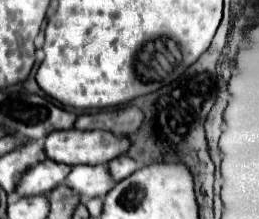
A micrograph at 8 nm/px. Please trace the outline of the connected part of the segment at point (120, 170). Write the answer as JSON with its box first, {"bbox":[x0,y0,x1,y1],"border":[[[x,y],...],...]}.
{"bbox":[107,155,137,183],"border":[[[121,155],[121,157],[115,157],[113,161],[107,163],[107,169],[109,169],[109,175],[113,179],[113,183],[119,183],[123,181],[125,177],[129,177],[133,171],[137,171],[137,163],[133,159],[129,159],[127,155]]]}

